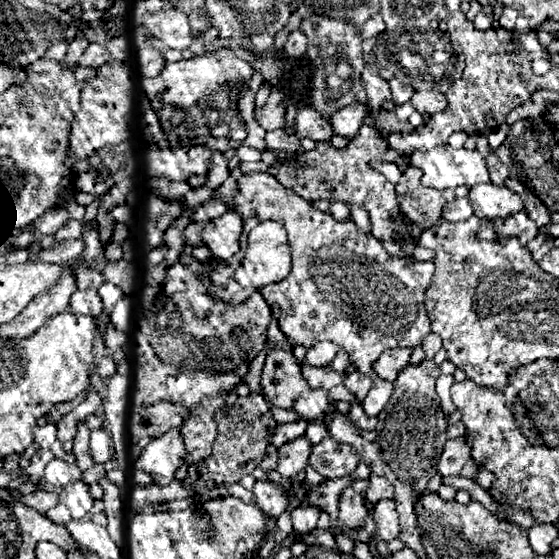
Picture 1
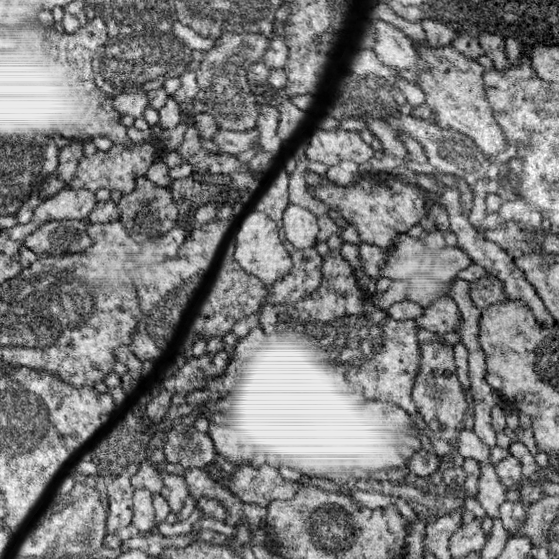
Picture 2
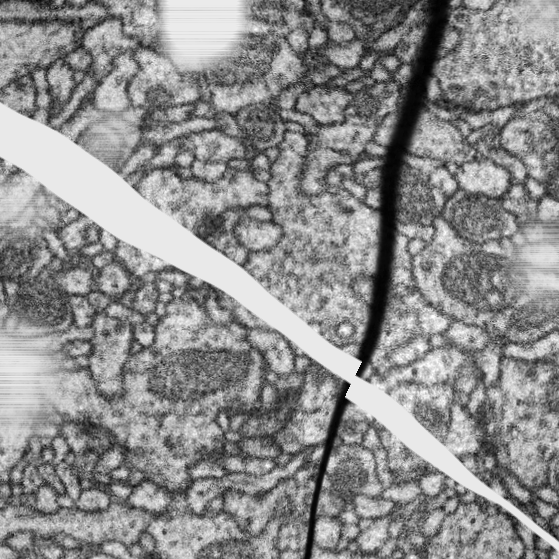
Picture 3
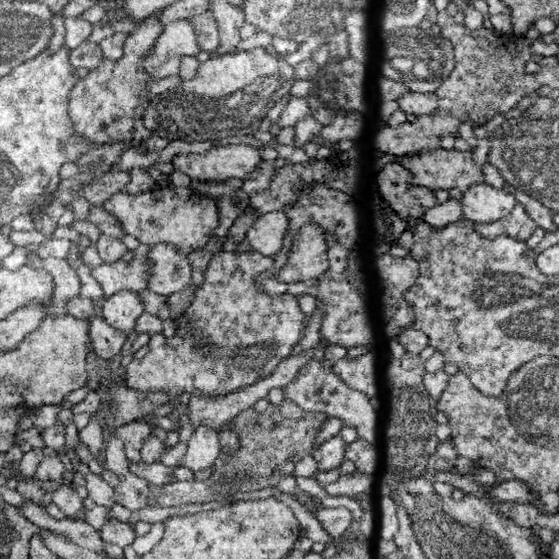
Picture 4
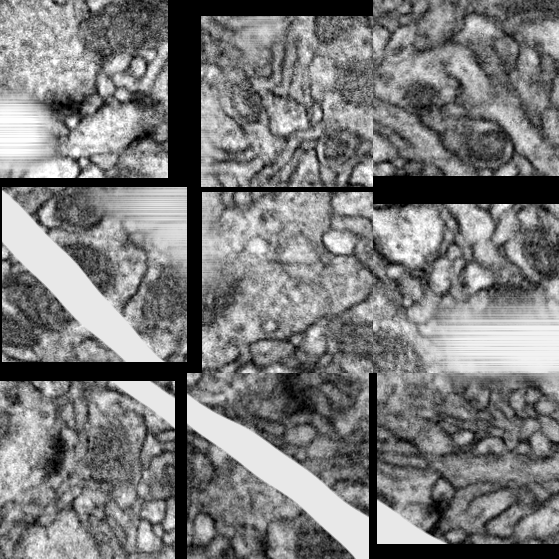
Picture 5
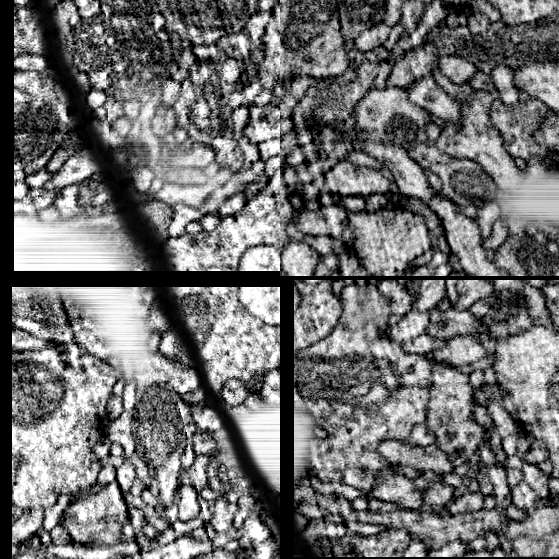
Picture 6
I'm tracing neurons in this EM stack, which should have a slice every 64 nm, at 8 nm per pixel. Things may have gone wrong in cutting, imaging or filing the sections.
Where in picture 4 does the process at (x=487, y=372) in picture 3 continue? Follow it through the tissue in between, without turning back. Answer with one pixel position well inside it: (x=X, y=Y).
(x=481, y=300)

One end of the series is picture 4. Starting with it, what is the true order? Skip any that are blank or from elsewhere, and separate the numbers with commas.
4, 1, 2, 6, 5, 3

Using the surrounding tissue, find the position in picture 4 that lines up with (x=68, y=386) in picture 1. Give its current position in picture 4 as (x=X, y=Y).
(x=60, y=387)

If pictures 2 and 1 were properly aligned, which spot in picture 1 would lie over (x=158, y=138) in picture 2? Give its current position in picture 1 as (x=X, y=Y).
(x=399, y=131)

